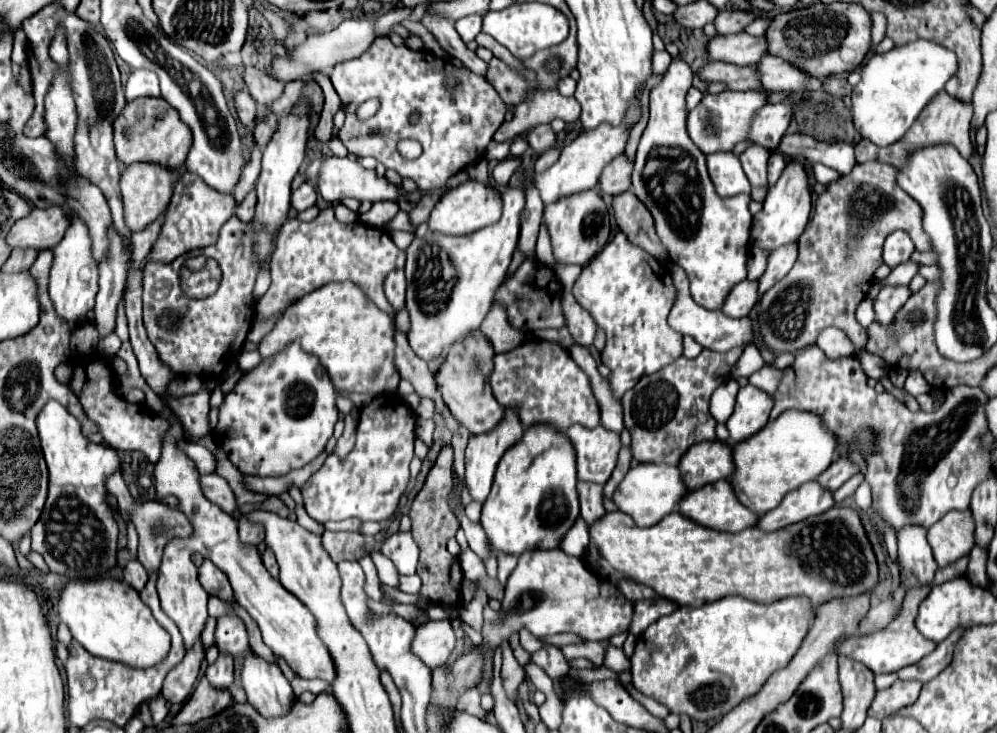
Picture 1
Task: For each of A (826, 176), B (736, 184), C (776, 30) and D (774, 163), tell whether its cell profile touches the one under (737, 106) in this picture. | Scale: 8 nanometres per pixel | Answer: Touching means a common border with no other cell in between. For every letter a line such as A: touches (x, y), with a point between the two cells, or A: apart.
A: apart
B: touches (719, 151)
C: apart
D: apart

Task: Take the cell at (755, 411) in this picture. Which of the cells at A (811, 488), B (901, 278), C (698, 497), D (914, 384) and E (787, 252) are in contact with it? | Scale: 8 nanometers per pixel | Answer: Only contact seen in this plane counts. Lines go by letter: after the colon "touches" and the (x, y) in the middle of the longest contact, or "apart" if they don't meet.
A: apart
B: apart
C: apart
D: apart
E: apart

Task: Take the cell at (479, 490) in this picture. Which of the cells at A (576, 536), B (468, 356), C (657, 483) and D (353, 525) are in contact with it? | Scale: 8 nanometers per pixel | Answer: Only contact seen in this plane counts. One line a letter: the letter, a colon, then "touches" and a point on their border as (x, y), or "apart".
A: apart
B: touches (491, 428)
C: apart
D: apart

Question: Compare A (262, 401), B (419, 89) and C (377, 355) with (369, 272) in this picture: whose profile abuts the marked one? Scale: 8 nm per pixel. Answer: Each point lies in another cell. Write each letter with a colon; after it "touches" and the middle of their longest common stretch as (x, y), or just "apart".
A: apart
B: apart
C: touches (342, 281)

